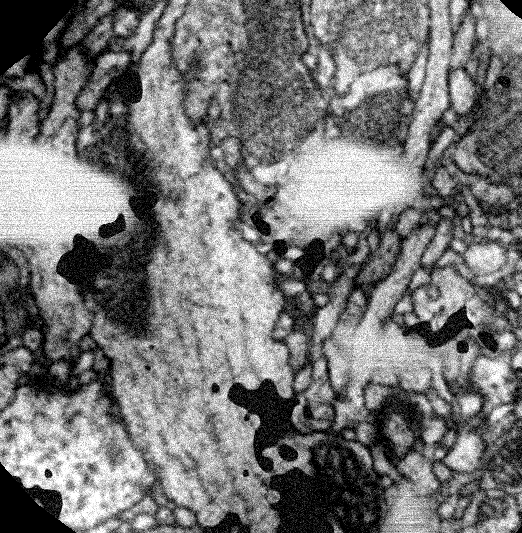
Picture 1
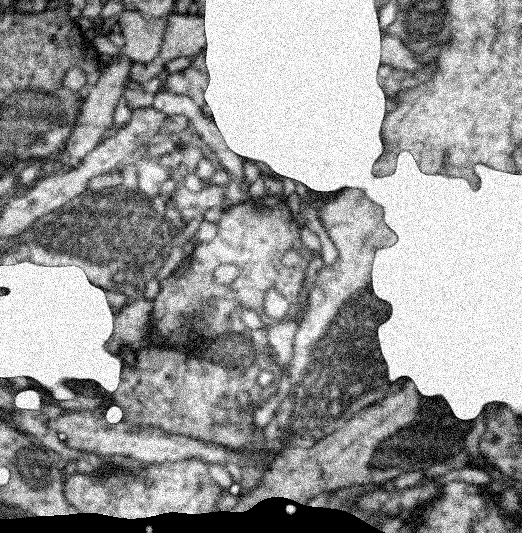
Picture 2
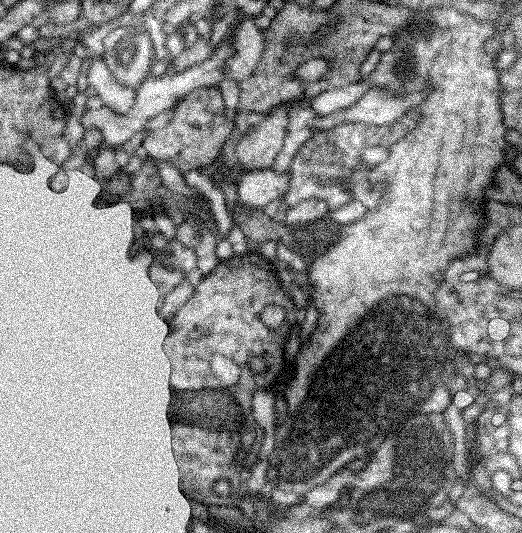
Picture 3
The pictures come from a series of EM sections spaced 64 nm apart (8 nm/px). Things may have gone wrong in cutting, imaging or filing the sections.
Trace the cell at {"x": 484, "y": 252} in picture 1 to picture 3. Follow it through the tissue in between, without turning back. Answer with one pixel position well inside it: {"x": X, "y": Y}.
{"x": 100, "y": 77}

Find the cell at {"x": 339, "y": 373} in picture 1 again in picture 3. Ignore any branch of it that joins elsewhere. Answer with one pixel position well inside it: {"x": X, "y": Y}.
{"x": 257, "y": 190}

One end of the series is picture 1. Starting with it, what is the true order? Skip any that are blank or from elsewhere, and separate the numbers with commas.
1, 2, 3

